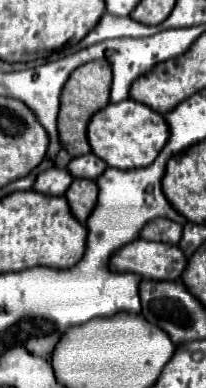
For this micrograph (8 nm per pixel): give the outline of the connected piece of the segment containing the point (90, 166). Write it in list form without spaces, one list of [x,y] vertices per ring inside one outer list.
[[[93,154],[73,158],[69,164],[69,172],[75,178],[93,178],[93,180],[97,180],[101,176],[101,172],[105,172],[105,168],[107,168],[107,164],[99,158],[95,158]]]

